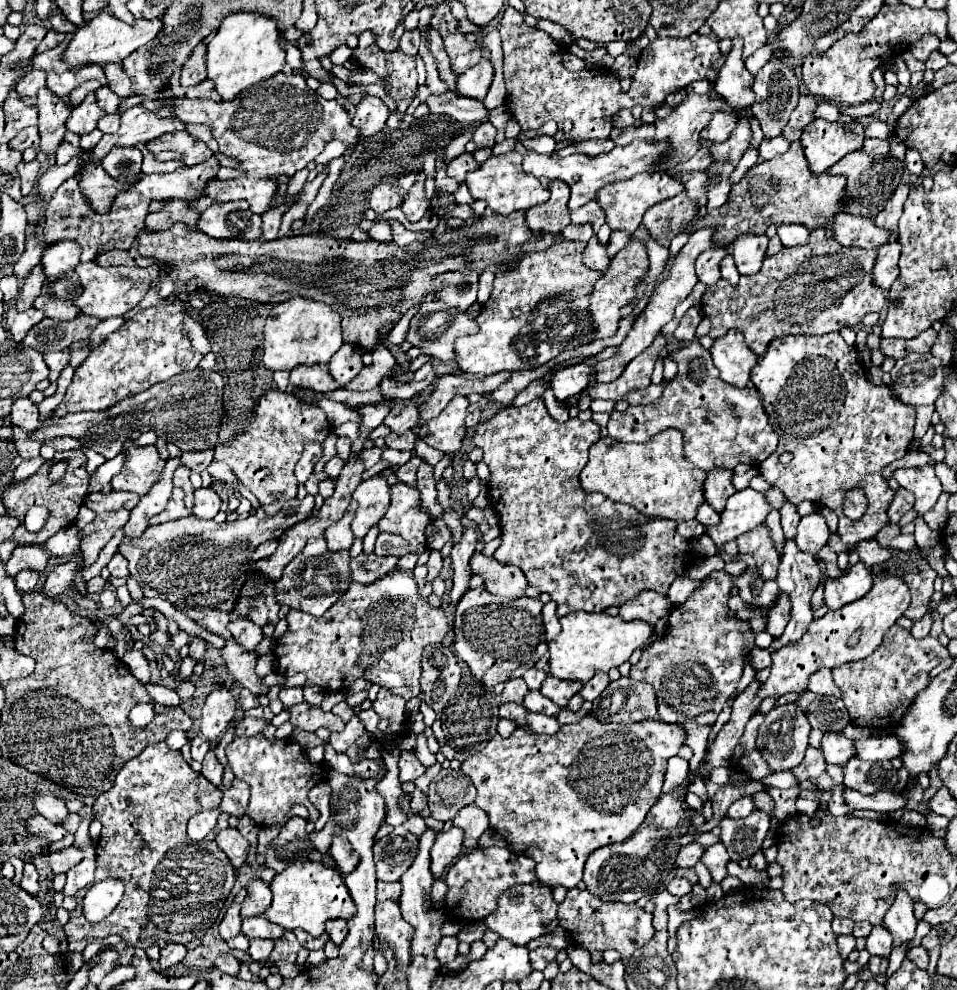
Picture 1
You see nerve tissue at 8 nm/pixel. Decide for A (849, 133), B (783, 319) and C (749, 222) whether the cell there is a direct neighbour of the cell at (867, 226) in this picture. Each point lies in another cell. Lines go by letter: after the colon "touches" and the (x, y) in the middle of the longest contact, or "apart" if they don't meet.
A: apart
B: touches (834, 236)
C: touches (833, 219)

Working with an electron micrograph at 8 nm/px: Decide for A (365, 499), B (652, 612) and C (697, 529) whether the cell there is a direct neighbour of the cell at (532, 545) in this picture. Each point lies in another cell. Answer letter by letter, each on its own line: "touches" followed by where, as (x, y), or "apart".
A: apart
B: touches (641, 593)
C: touches (680, 534)

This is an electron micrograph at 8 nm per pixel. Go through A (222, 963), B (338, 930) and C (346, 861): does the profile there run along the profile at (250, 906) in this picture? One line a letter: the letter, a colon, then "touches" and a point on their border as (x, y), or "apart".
A: apart
B: apart
C: apart

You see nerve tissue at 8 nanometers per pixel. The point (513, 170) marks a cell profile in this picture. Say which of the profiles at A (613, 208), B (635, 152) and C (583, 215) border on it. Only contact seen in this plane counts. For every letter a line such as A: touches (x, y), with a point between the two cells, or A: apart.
A: apart
B: touches (527, 172)
C: apart

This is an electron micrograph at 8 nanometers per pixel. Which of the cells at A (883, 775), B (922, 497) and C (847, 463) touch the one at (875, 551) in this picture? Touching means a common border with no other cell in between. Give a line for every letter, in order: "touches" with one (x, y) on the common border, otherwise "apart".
A: apart
B: apart
C: touches (862, 541)

